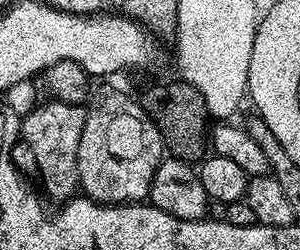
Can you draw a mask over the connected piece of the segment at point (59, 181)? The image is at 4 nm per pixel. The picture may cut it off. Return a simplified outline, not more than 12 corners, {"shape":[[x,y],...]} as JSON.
{"shape":[[56,98],[22,116],[42,194],[80,190],[77,145],[87,108]]}

